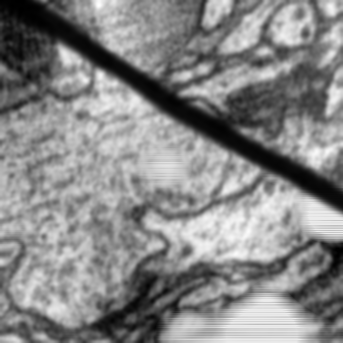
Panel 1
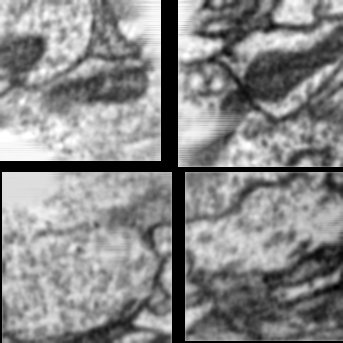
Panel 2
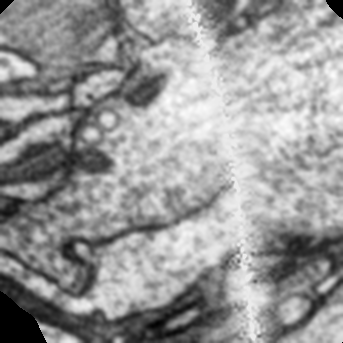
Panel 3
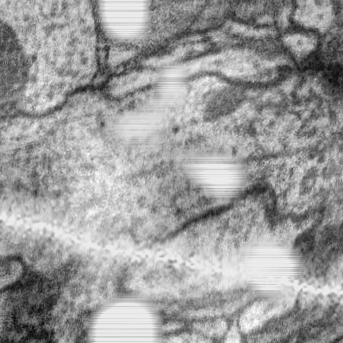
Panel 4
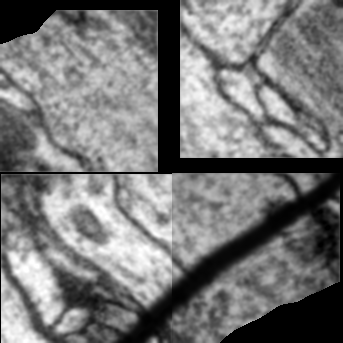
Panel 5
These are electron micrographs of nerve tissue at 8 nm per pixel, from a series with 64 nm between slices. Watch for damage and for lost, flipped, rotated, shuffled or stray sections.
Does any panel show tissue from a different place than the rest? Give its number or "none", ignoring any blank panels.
none

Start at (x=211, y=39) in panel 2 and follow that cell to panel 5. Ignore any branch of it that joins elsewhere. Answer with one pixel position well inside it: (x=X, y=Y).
(x=237, y=86)

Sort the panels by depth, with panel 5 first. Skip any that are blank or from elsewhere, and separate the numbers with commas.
5, 4, 1, 3, 2

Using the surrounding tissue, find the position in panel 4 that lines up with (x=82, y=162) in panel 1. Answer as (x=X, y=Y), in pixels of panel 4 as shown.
(x=53, y=182)

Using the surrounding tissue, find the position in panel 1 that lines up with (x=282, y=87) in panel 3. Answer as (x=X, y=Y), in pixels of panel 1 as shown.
(x=47, y=167)

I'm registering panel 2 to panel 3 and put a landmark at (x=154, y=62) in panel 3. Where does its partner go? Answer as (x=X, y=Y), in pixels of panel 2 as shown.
(x=98, y=72)

